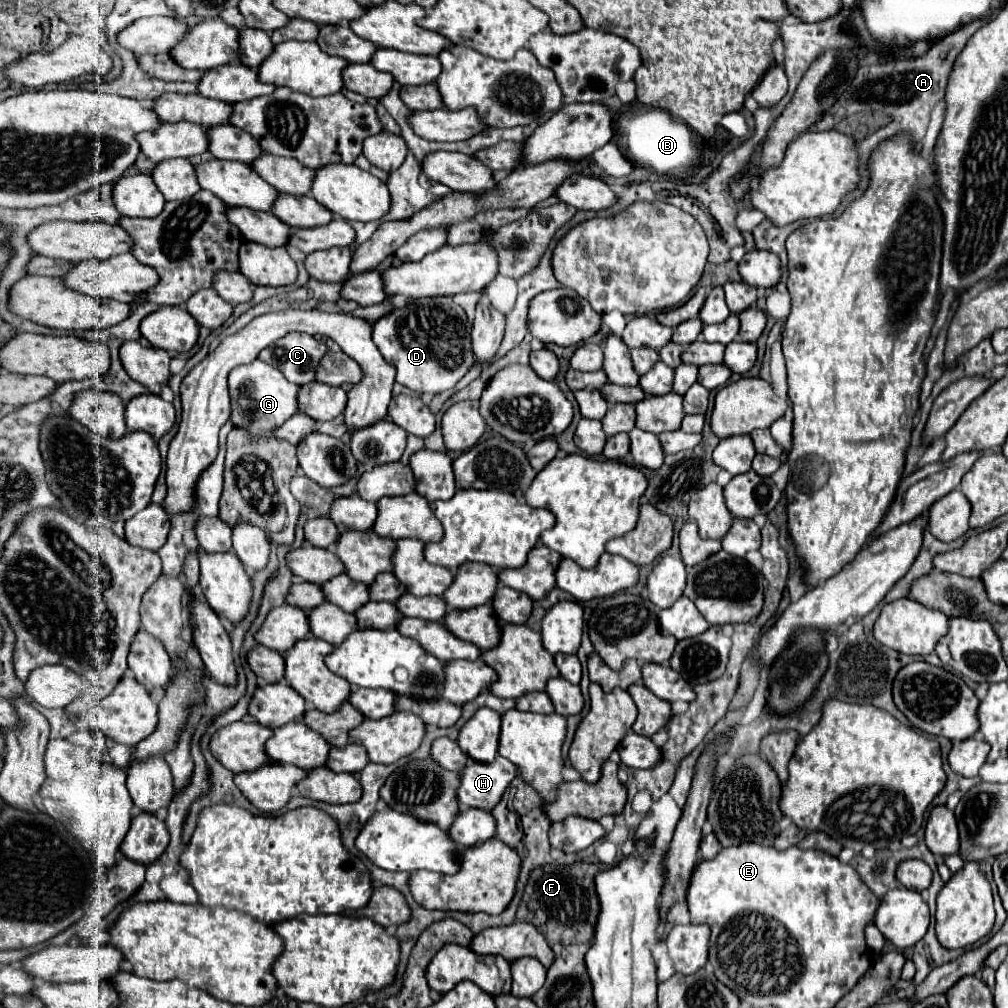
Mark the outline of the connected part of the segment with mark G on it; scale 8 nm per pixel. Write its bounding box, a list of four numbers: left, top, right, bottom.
[230,359,298,441]

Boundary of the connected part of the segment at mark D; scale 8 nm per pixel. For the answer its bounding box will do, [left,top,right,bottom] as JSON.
[372,297,474,395]

